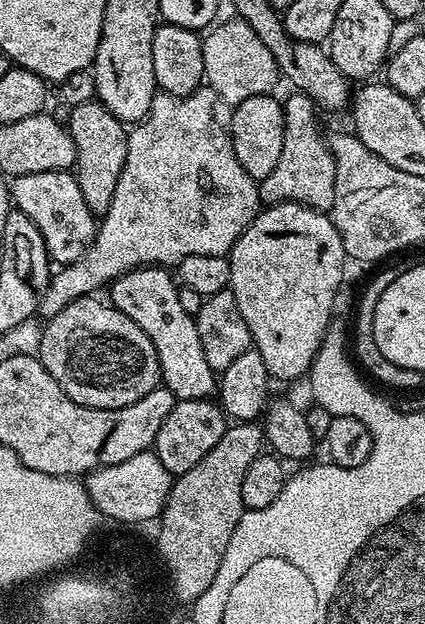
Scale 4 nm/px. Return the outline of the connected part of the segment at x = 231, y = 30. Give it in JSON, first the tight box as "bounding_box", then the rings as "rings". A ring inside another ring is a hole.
{"bounding_box":[203,17,278,105],"rings":[[[232,17],[229,23],[215,27],[207,32],[209,35],[203,36],[204,78],[207,86],[213,87],[228,105],[246,101],[246,97],[269,94],[278,80],[277,65],[270,49],[259,40],[254,29],[239,17]]]}

